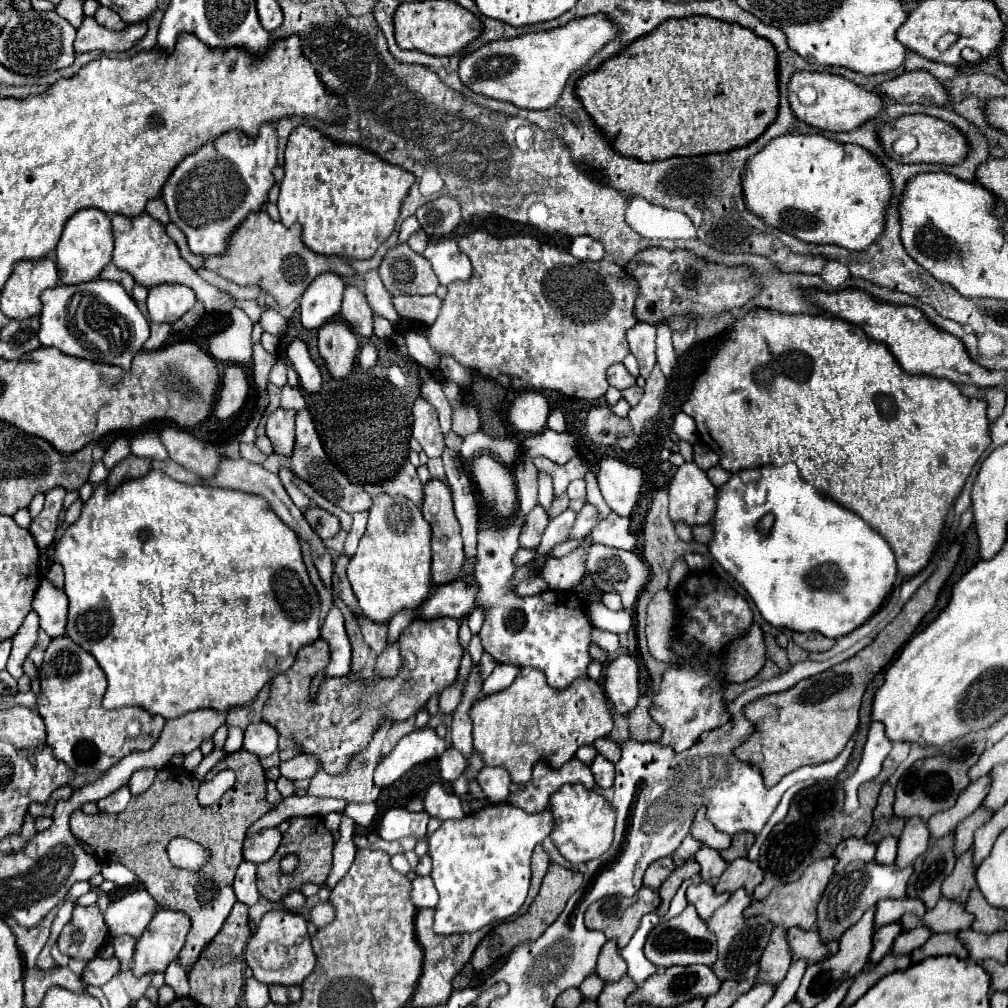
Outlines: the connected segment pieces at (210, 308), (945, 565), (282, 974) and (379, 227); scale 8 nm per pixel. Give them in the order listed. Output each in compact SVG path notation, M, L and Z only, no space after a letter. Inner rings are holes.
M115 214L111 218L113 222L113 236L115 236L115 252L113 252L113 264L119 266L119 270L129 272L137 284L143 284L147 288L163 284L163 282L177 282L189 286L197 298L205 304L207 312L227 312L231 310L231 300L221 296L221 292L201 280L197 272L191 268L189 262L185 262L179 254L177 244L169 238L165 224L153 220L149 214L141 214L135 218L127 218L123 214Z
M953 544L937 564L937 570L931 574L931 578L913 594L913 598L903 606L899 616L889 622L873 644L857 652L853 658L825 670L823 674L817 674L813 678L805 678L793 688L777 694L761 696L753 702L749 702L743 708L743 714L749 722L755 724L755 732L733 750L735 758L739 762L753 764L763 774L763 782L767 788L775 786L785 774L797 770L805 764L821 764L827 760L833 760L849 742L853 732L859 724L859 704L865 692L867 682L885 666L891 662L891 658L901 650L901 646L911 638L917 624L923 620L923 616L935 606L937 594L951 574L957 556L961 552L959 544Z
M273 910L267 912L257 932L251 936L247 950L245 950L245 962L253 970L253 976L271 986L271 984L301 984L307 974L315 968L315 954L311 950L307 920L301 914L289 912L289 910Z
M309 126L291 132L285 148L285 178L277 208L283 224L301 224L301 238L313 252L351 260L371 258L389 238L399 218L401 200L415 182L407 170L391 166L355 146L337 146Z

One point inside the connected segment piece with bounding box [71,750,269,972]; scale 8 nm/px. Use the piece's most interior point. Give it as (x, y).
(137, 837)

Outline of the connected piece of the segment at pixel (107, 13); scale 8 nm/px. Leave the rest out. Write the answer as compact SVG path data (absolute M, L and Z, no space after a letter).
M99 6L99 8L97 8L95 20L97 20L101 26L109 28L109 30L123 30L123 28L127 28L127 24L119 18L119 14L113 12L111 8L105 8L105 6Z

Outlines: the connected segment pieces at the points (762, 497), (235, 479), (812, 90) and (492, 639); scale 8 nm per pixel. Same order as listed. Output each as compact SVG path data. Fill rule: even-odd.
M769 464L769 466L759 466L759 468L749 468L749 470L739 470L739 472L733 472L731 478L721 486L717 488L717 494L715 494L715 502L717 502L717 508L713 512L713 518L709 520L709 524L713 526L713 538L709 540L709 552L711 556L723 566L723 570L733 576L751 596L751 600L755 602L755 606L759 608L761 616L773 624L773 626L779 626L779 628L789 628L793 632L821 632L823 636L827 638L841 638L841 636L847 636L849 632L853 632L855 628L859 628L863 622L867 622L881 606L883 602L887 600L889 592L893 590L893 584L895 584L895 578L897 578L897 566L895 566L895 556L889 548L889 544L877 534L871 530L871 526L867 526L855 512L847 510L845 506L841 506L839 502L835 502L833 498L825 496L823 492L819 492L813 484L805 482L795 464L785 464L781 468ZM765 514L773 514L775 516L775 524L771 528L771 534L765 538L757 532L757 520Z
M225 458L225 460L221 462L221 466L219 466L219 470L217 470L217 476L211 480L211 486L231 488L231 490L239 490L239 492L247 492L247 494L255 494L255 496L265 498L265 500L269 502L271 510L273 510L291 530L295 530L297 536L301 536L301 538L311 546L311 558L313 558L313 562L315 562L315 568L317 568L317 572L319 572L319 578L323 580L323 584L325 584L327 588L331 588L331 576L333 576L333 560L331 560L331 554L327 552L327 548L323 546L323 540L315 534L315 530L311 530L311 526L307 524L303 512L291 502L291 498L289 498L289 494L285 492L285 488L283 488L283 484L281 484L281 480L279 480L277 474L273 474L273 472L269 472L269 470L257 466L257 464L251 464L251 462L243 460L243 458L239 458L239 460L229 460L229 458Z
M795 72L789 82L789 100L793 114L805 124L827 130L827 132L851 132L863 126L867 120L875 120L885 108L883 94L875 90L865 90L845 76L835 76L827 72Z
M481 510L477 530L477 566L475 578L481 586L477 606L487 610L487 620L479 632L485 652L489 652L501 664L531 666L547 676L551 688L563 690L579 678L589 678L587 668L591 664L589 648L593 644L593 626L587 620L587 604L577 594L545 590L543 596L515 596L509 586L515 566L511 562L519 548L519 534L523 528L521 510L509 520L499 520L491 510Z

